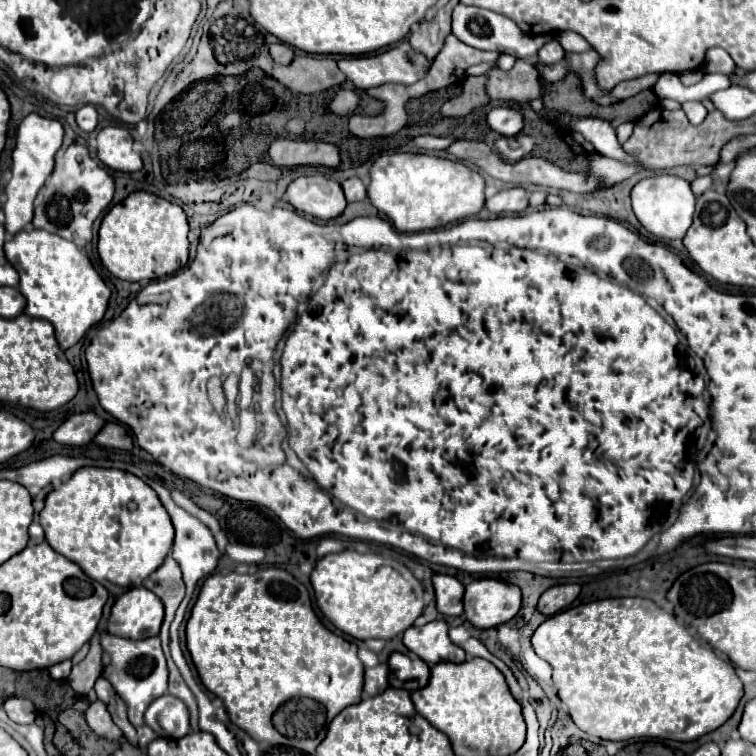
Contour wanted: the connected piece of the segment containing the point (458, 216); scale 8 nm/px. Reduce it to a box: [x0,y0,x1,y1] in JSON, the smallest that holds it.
[370,152,486,232]

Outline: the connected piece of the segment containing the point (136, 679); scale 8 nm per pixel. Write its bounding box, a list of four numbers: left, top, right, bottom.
[100,632,168,728]

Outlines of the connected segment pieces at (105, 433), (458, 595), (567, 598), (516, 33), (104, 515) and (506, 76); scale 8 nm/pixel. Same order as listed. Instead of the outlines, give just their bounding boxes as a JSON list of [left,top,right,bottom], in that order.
[[92,422,132,450],[432,574,464,616],[538,584,580,616],[452,4,552,58],[40,466,174,596],[486,60,540,102]]

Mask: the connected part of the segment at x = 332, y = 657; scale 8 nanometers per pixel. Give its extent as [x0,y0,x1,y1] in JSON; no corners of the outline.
[186,568,364,754]

